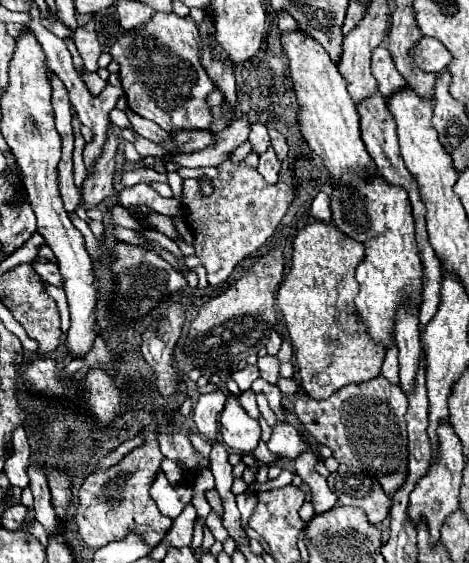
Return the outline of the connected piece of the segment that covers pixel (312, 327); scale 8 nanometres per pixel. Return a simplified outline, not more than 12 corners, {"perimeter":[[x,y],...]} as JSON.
{"perimeter":[[307,224],[277,304],[315,400],[381,374],[363,244]]}

